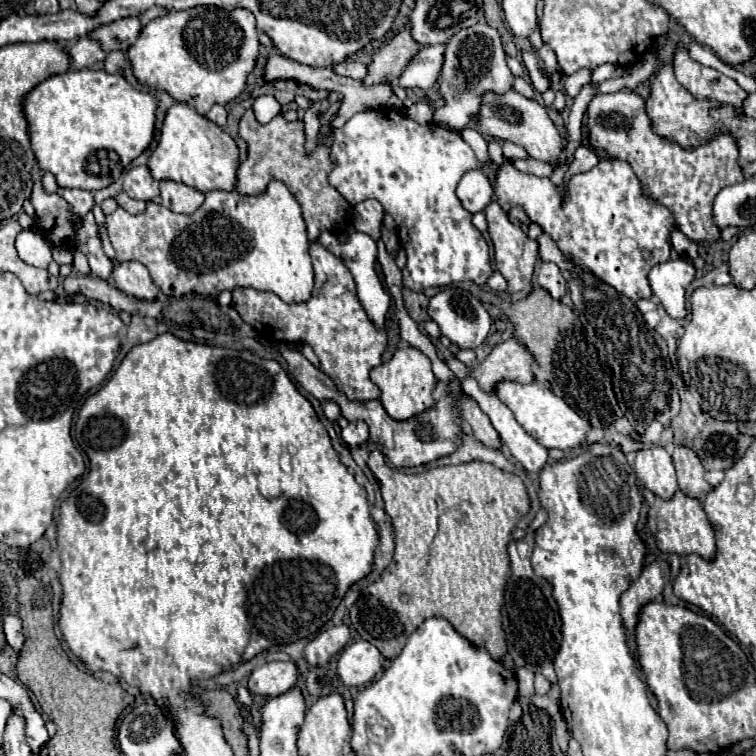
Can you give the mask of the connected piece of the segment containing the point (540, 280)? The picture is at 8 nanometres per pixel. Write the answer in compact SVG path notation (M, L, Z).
M541 262L538 275L536 275L536 283L544 287L554 299L560 299L566 291L566 279L562 277L560 268L552 262Z

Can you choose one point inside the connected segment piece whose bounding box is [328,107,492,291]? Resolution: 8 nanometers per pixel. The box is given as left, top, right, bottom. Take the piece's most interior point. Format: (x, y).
(413, 170)

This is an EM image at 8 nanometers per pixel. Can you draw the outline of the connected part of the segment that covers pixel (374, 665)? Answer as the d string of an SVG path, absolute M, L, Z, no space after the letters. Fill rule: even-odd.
M354 641L340 651L338 677L348 687L362 687L382 669L380 651L368 641Z

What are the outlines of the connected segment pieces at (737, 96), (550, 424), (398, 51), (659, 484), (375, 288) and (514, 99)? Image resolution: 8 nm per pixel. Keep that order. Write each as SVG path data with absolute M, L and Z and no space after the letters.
M682 45L674 47L674 73L676 79L698 99L714 99L734 105L742 111L742 101L748 95L734 79L704 67L688 55L688 49Z
M500 381L496 385L498 399L508 405L516 417L516 421L524 427L524 431L534 437L546 449L572 449L586 441L586 431L590 423L582 419L562 397L556 397L550 389L540 387L536 381L532 383L518 383L518 381Z
M406 27L406 31L398 33L370 57L368 73L362 79L364 85L378 85L384 81L396 83L402 69L420 49L422 45L410 37L410 29Z
M660 445L640 449L634 459L634 471L640 483L662 499L670 499L678 489L672 457Z
M324 231L320 233L318 237L318 243L322 243L326 249L330 249L336 257L340 257L344 261L344 265L352 271L354 275L354 281L356 281L356 287L358 287L358 299L364 307L364 311L368 313L370 321L376 325L376 329L382 329L384 327L384 317L386 317L386 311L390 307L390 295L386 293L386 289L382 287L378 275L376 275L376 243L372 241L372 237L368 237L366 233L350 233L346 241L340 241L336 235L332 235L330 231Z
M510 89L508 93L502 93L502 95L486 93L474 121L476 121L476 129L490 139L512 141L512 143L524 147L530 157L540 159L540 161L556 161L556 163L560 161L562 137L560 137L558 129L554 127L552 119L548 117L546 107L534 99L522 97L514 89Z

